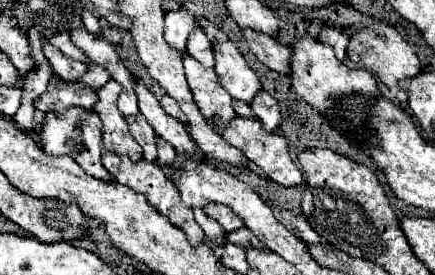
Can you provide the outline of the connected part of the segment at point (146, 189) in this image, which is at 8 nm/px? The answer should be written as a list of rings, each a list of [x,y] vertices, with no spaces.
[[[104,151],[102,153],[102,165],[108,169],[110,173],[110,181],[118,181],[134,191],[140,191],[142,195],[146,195],[146,199],[150,201],[152,207],[156,207],[162,215],[166,215],[178,229],[182,229],[186,233],[186,237],[190,239],[190,243],[198,245],[198,243],[204,243],[204,231],[200,229],[200,225],[194,221],[194,215],[192,215],[192,209],[188,205],[182,203],[180,199],[180,191],[176,189],[176,185],[166,177],[166,173],[156,165],[156,163],[150,163],[146,159],[140,159],[136,163],[132,163],[126,155],[116,155],[116,153],[110,153],[110,151]]]

